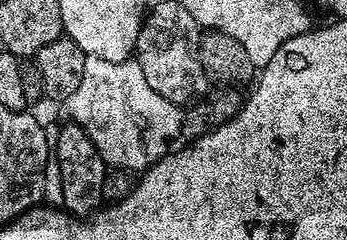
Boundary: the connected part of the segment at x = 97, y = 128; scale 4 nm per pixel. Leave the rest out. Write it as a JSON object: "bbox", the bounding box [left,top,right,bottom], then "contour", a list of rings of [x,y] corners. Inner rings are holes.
{"bbox":[67,57,183,171],"contour":[[[133,57],[121,63],[86,58],[79,89],[71,93],[67,107],[68,118],[91,137],[101,160],[110,168],[148,171],[149,166],[170,154],[173,138],[183,131],[182,108],[147,85],[147,77],[143,77],[143,69]]]}

